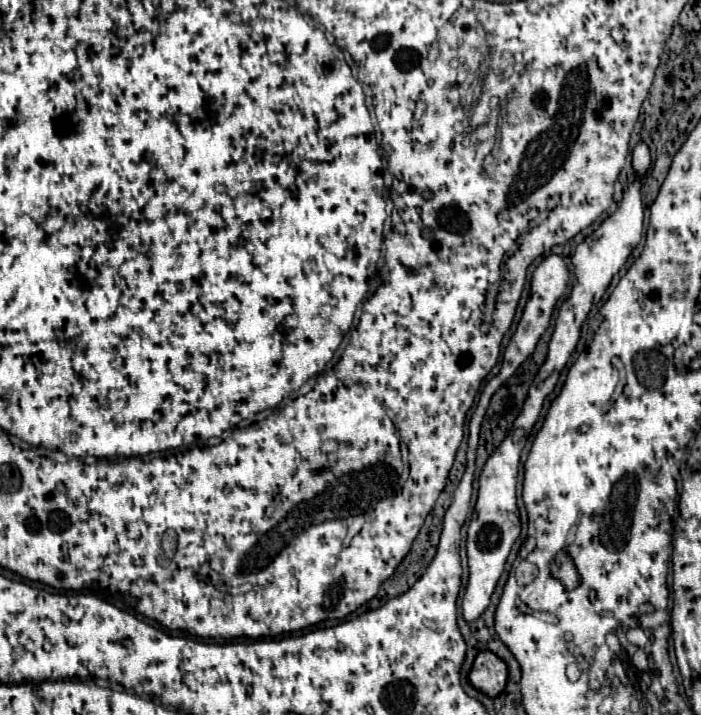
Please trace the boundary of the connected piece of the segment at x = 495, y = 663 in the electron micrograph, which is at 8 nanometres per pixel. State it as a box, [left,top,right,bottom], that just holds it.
[469,650,509,698]

